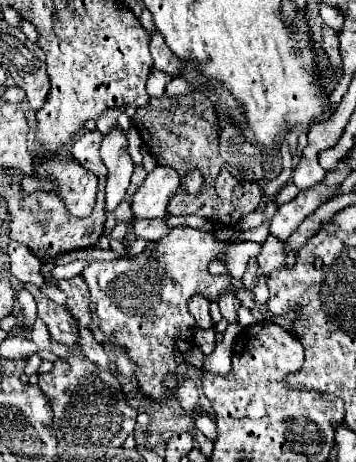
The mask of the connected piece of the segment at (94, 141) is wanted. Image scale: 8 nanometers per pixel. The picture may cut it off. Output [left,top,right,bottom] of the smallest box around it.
[71,130,107,178]

